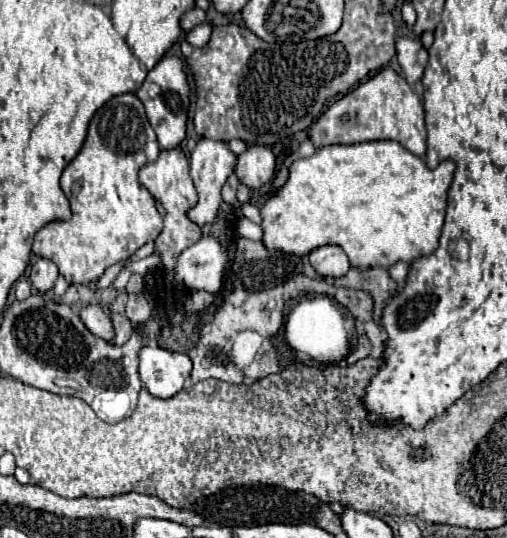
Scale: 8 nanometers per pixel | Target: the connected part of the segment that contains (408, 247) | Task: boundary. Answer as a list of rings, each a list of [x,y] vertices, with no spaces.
[[[373,141],[373,143],[355,143],[355,145],[327,145],[327,147],[319,149],[319,151],[315,151],[315,155],[311,155],[307,159],[295,161],[291,165],[289,181],[285,183],[285,187],[279,189],[273,197],[267,199],[265,207],[261,209],[261,217],[263,217],[261,227],[265,231],[263,243],[265,243],[267,249],[281,249],[281,251],[291,253],[291,255],[309,255],[313,249],[317,249],[321,245],[339,245],[347,253],[349,263],[353,267],[359,267],[359,269],[367,269],[367,267],[389,269],[397,261],[411,263],[417,257],[425,257],[425,255],[433,253],[437,249],[437,245],[439,245],[439,235],[441,235],[441,229],[443,229],[445,207],[447,207],[447,191],[449,191],[453,173],[455,173],[455,163],[453,161],[441,161],[435,169],[429,169],[427,163],[421,157],[409,153],[399,141]]]

